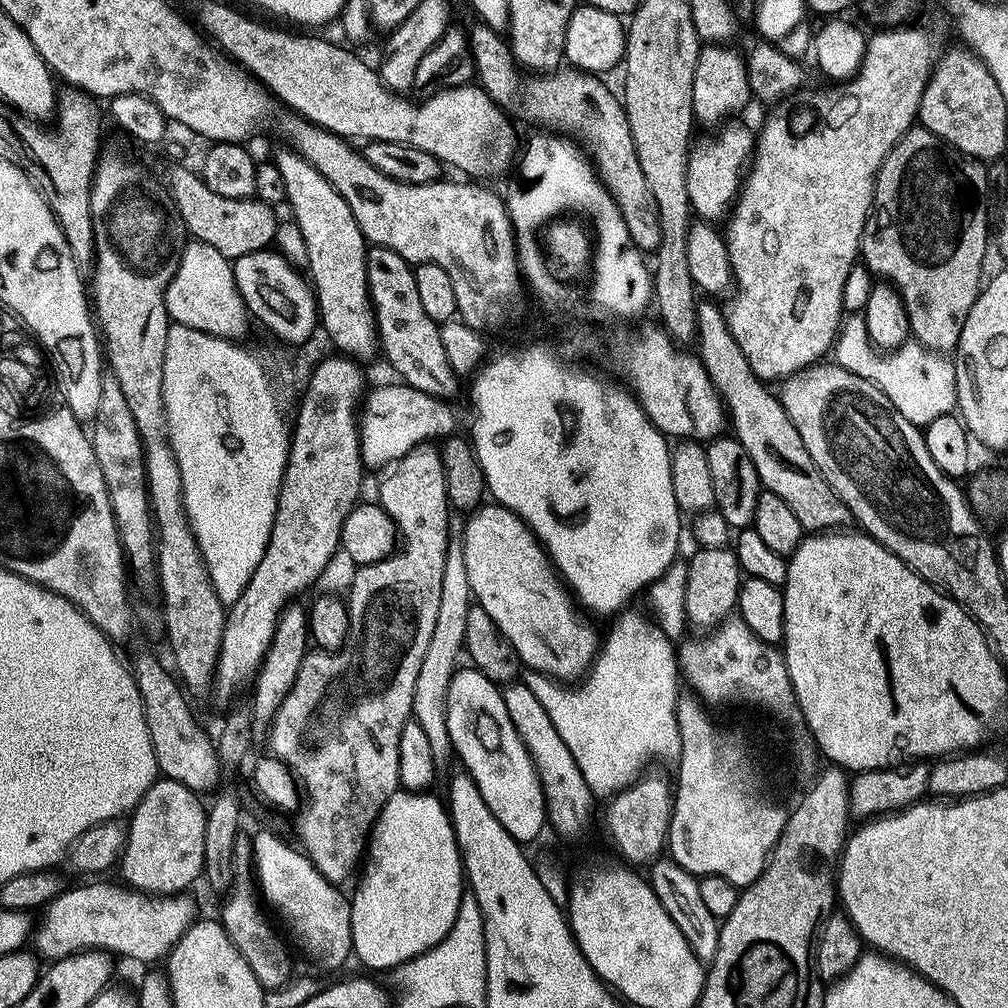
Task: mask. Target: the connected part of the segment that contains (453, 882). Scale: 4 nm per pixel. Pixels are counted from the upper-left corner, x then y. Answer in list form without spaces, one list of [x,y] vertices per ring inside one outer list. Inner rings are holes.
[[[397,790],[392,797],[380,808],[380,816],[376,819],[370,833],[370,847],[366,852],[366,863],[364,868],[364,881],[356,888],[356,893],[351,893],[350,903],[352,905],[352,950],[355,959],[360,959],[368,968],[387,968],[393,970],[407,960],[421,955],[430,950],[435,944],[442,942],[446,938],[448,931],[454,926],[456,915],[462,895],[466,892],[466,877],[464,866],[460,854],[460,847],[456,844],[456,835],[452,829],[452,820],[448,817],[448,809],[445,801],[436,796],[430,795],[427,791],[411,792]]]

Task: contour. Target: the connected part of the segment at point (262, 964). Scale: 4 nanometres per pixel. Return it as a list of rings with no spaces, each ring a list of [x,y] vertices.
[[[240,834],[236,837],[234,846],[236,876],[226,893],[228,901],[225,902],[224,909],[218,913],[218,919],[223,924],[228,937],[234,942],[234,946],[242,954],[242,958],[246,958],[250,970],[254,970],[254,978],[258,978],[261,988],[265,990],[280,988],[294,976],[292,956],[288,953],[287,946],[280,941],[279,934],[272,929],[271,922],[264,917],[265,909],[258,895],[258,881],[254,875],[252,836],[244,835]]]

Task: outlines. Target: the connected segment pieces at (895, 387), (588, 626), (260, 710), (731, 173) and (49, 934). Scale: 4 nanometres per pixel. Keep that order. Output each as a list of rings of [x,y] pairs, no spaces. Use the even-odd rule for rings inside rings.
[[[852,314],[843,321],[834,346],[834,360],[851,373],[878,385],[898,412],[917,427],[925,427],[936,418],[955,411],[955,363],[947,355],[933,352],[917,340],[905,341],[894,355],[882,355],[868,336],[863,315]]]
[[[488,502],[467,517],[463,534],[471,595],[514,646],[516,659],[525,669],[543,672],[556,681],[579,681],[598,653],[596,628],[583,616],[532,529],[517,512]]]
[[[290,602],[280,612],[280,617],[274,630],[274,638],[266,650],[264,660],[260,663],[260,670],[254,677],[256,689],[252,692],[252,735],[260,738],[272,727],[272,715],[278,706],[290,694],[294,682],[298,678],[298,670],[302,666],[304,657],[310,651],[310,633],[308,630],[308,608],[305,605]]]
[[[736,122],[725,123],[713,140],[708,140],[705,144],[693,143],[688,153],[688,197],[693,213],[704,222],[717,222],[720,219],[723,221],[731,213],[742,187],[746,165],[754,152],[754,132],[732,123]]]
[[[84,884],[55,896],[35,925],[35,951],[48,962],[83,950],[107,950],[121,952],[132,960],[163,961],[197,919],[195,902],[188,894],[152,895],[116,884]]]

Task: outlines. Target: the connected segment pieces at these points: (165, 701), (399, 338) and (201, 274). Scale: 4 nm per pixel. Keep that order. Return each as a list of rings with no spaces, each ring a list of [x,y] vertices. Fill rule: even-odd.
[[[152,652],[138,653],[136,661],[131,661],[130,671],[136,677],[136,685],[142,698],[157,769],[167,779],[182,782],[197,794],[204,794],[207,788],[215,789],[222,771],[220,754],[216,750],[213,737],[208,737],[200,729],[199,722],[192,717],[192,708],[188,705],[189,697],[181,681],[171,671],[168,673]]]
[[[368,248],[368,293],[376,311],[376,331],[382,356],[392,363],[403,383],[437,398],[452,398],[460,388],[458,372],[447,360],[440,337],[441,325],[426,314],[418,299],[418,286],[413,265],[393,248]]]
[[[195,238],[188,241],[184,246],[178,270],[168,283],[164,295],[169,319],[173,323],[190,326],[212,336],[231,340],[243,339],[242,336],[248,330],[250,313],[237,290],[232,265],[229,257],[218,253],[209,243]]]

